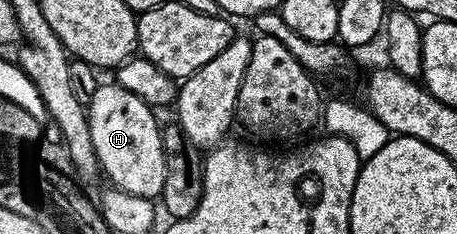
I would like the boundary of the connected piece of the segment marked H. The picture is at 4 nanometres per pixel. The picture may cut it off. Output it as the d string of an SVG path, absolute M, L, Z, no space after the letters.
M116 84L98 85L95 96L87 108L89 127L91 128L91 144L95 144L95 156L101 165L101 174L109 177L116 189L127 192L131 196L139 196L150 200L156 199L163 188L165 179L165 157L161 143L162 127L157 126L154 107L148 106L135 92L127 92L127 88Z

